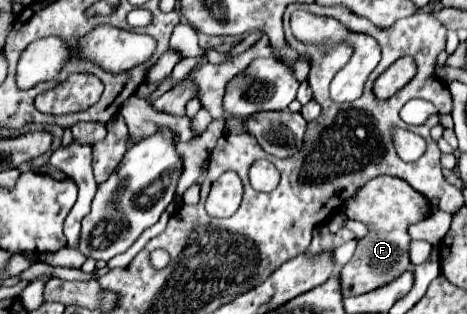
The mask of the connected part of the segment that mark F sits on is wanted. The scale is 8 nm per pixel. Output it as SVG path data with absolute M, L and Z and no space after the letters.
M376 176L358 190L354 200L348 200L344 204L344 212L346 216L360 220L368 226L368 234L358 240L352 260L342 266L338 276L342 294L358 296L376 290L380 286L386 286L392 280L396 280L400 274L410 270L408 226L428 218L432 206L420 192L410 188L410 184L406 184L404 180L398 180L394 176Z

